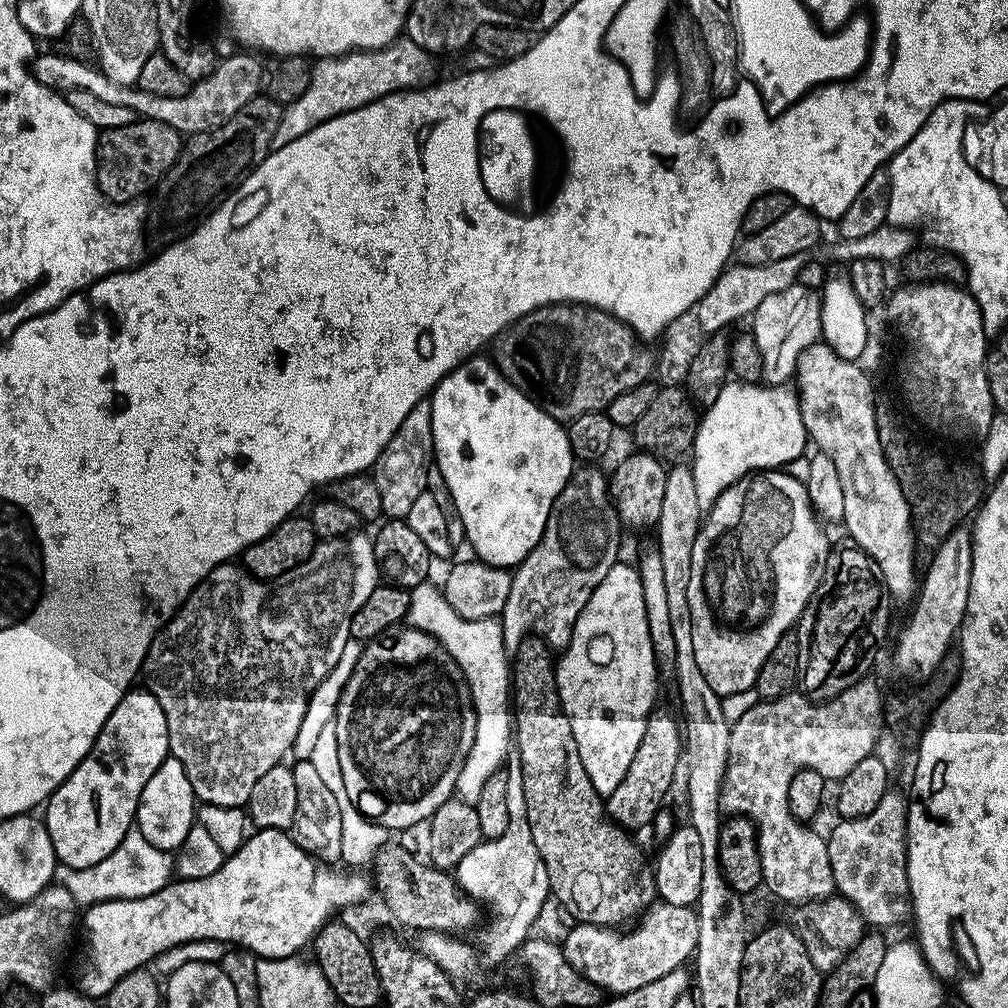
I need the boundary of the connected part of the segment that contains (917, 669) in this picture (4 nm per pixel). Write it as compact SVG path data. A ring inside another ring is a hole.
M967 527L956 528L945 540L939 541L936 553L932 556L932 566L928 573L923 573L922 583L915 597L916 609L912 612L912 618L908 626L901 632L896 644L896 668L904 676L909 676L916 682L929 680L931 676L937 675L940 663L948 652L948 647L953 647L960 631L960 625L964 623L968 615L968 599L970 598L970 574L972 573L972 533Z

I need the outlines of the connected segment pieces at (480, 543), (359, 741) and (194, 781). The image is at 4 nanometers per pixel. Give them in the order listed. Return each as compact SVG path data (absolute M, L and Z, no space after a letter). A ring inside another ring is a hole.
M477 354L462 364L456 365L451 372L447 372L440 379L439 384L430 393L430 403L432 406L432 433L434 434L434 453L435 467L442 474L442 478L448 487L448 493L452 501L457 506L458 514L461 516L462 526L464 527L464 540L466 544L473 548L475 559L494 566L495 568L515 569L517 564L521 564L534 550L534 546L542 538L546 530L546 522L550 518L552 504L564 493L565 488L569 487L572 476L572 464L574 457L570 450L570 438L568 437L567 427L561 421L555 420L546 410L542 410L533 400L531 400L522 390L518 390L503 376L492 363L491 359Z
M411 626L389 628L363 645L336 704L338 762L355 808L383 828L412 828L431 821L442 802L453 799L464 760L474 746L476 711L464 671L430 634Z
M353 530L342 536L321 539L310 558L306 558L306 562L273 580L257 580L236 562L219 564L206 577L207 581L198 584L195 590L188 594L188 599L183 601L167 623L157 631L144 659L142 680L148 691L154 694L154 698L158 698L162 714L166 714L169 753L178 758L178 762L182 762L182 770L186 770L186 778L190 778L190 786L200 804L244 808L258 778L262 778L266 770L281 763L285 759L284 755L295 746L296 739L300 736L300 727L304 724L304 715L308 712L308 695L327 678L328 671L343 658L344 651L347 650L348 644L350 645L350 622L358 606L362 606L362 602L370 598L381 579L380 568L374 558L373 537L360 531Z

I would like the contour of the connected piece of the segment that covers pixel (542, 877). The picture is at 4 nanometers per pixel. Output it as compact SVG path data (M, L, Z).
M519 759L507 761L502 795L508 809L506 830L502 830L497 840L485 839L471 856L463 856L454 869L454 875L457 882L465 888L465 893L475 892L480 900L488 896L488 900L496 904L496 896L504 896L504 900L508 900L507 908L539 908L543 913L550 900L552 887L546 866L538 854L538 846L534 846L534 834L530 834Z

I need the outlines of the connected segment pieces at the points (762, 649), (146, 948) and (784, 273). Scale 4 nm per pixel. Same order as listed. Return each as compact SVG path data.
M788 470L757 471L741 478L730 485L729 488L711 501L706 512L706 519L701 523L700 532L694 539L693 554L691 555L691 575L690 586L687 587L687 597L690 606L690 618L693 619L693 646L694 658L706 682L710 684L710 689L714 690L721 698L736 696L739 692L755 689L758 670L762 670L762 662L778 646L782 637L789 635L797 627L800 615L804 612L804 607L809 600L816 595L816 588L820 585L820 580L824 576L824 567L828 561L830 543L828 536L824 533L825 525L821 523L812 508L812 503L808 497L808 489L805 481L796 476L791 476Z
M261 828L253 833L209 876L177 879L140 900L101 900L93 903L89 907L92 909L82 916L82 928L88 931L88 957L80 968L79 991L93 998L107 997L116 983L126 978L126 974L151 965L166 950L195 940L220 940L225 946L239 946L265 960L285 960L288 956L303 953L300 951L315 941L324 924L322 918L326 918L324 914L328 910L328 902L318 900L318 894L310 890L310 866L304 860L303 850L292 841L287 831Z
M791 256L790 258L778 258L778 262L766 262L762 266L750 266L749 264L733 263L720 273L720 277L702 294L702 298L697 302L694 309L699 324L699 331L704 334L720 334L725 331L727 324L732 324L735 320L751 317L758 306L762 306L765 298L770 298L770 294L778 294L778 290L786 290L791 284L797 283L800 269L805 262L804 256Z

